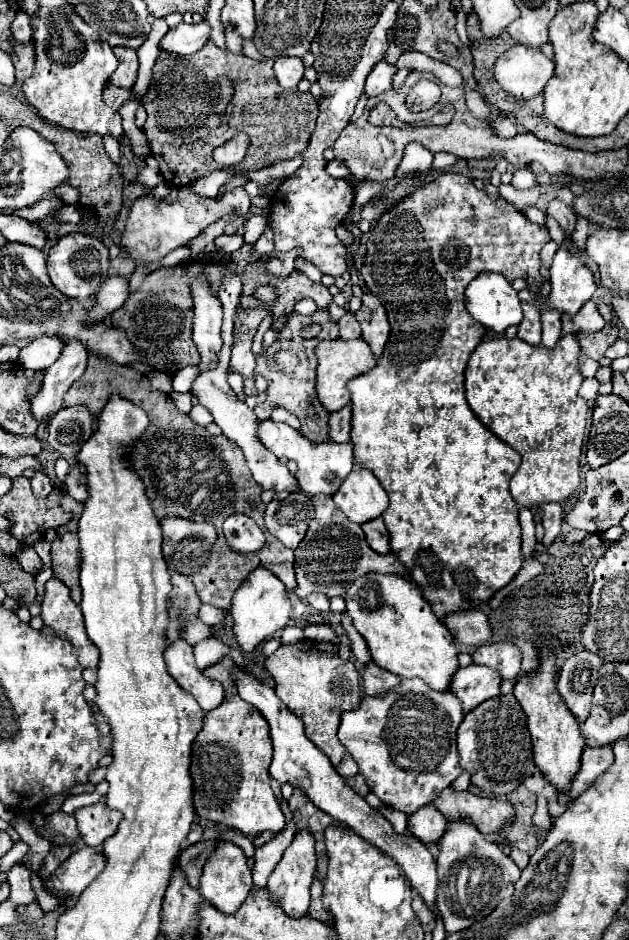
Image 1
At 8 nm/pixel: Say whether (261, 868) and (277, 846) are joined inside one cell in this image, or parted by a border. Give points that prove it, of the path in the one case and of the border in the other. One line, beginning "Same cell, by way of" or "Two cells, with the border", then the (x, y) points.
Same cell, by way of (273, 858)

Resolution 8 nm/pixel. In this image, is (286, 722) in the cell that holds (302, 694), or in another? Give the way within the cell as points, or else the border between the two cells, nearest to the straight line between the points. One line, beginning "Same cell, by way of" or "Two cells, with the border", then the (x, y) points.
Two cells, with the border (274, 688), (281, 702), (303, 721), (307, 738), (321, 752), (327, 755), (333, 768), (344, 778)

